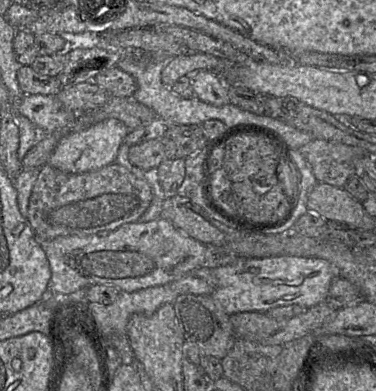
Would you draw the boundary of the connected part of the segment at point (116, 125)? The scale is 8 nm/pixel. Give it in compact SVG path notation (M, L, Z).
M110 118L83 130L66 134L57 144L47 164L66 173L81 174L96 171L115 162L118 150L129 133L120 120Z

